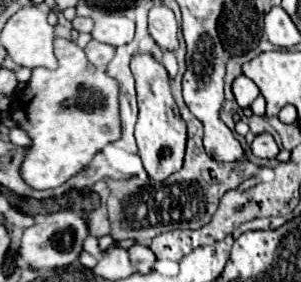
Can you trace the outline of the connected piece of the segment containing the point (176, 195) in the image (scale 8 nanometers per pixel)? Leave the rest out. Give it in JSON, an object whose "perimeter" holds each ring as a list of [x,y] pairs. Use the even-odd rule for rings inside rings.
{"perimeter":[[[181,39],[181,45],[177,49],[177,61],[179,61],[179,73],[173,79],[173,97],[175,103],[179,105],[181,117],[187,123],[187,155],[183,169],[173,173],[167,181],[155,183],[155,181],[145,181],[145,183],[135,183],[135,177],[131,179],[107,179],[107,185],[111,189],[107,209],[109,209],[109,221],[111,221],[111,235],[117,241],[123,239],[137,239],[137,241],[147,241],[153,239],[155,235],[167,233],[171,229],[199,229],[205,227],[215,211],[219,209],[221,197],[239,187],[245,181],[245,163],[221,163],[209,157],[203,151],[201,145],[201,133],[203,125],[193,117],[193,113],[187,109],[183,97],[181,97],[181,77],[185,73],[185,43]]]}

